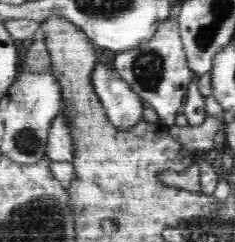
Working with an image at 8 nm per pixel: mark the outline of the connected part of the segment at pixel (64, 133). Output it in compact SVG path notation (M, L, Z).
M60 113L50 126L46 156L51 161L71 162L74 157L74 142L70 136L70 126L66 114Z

